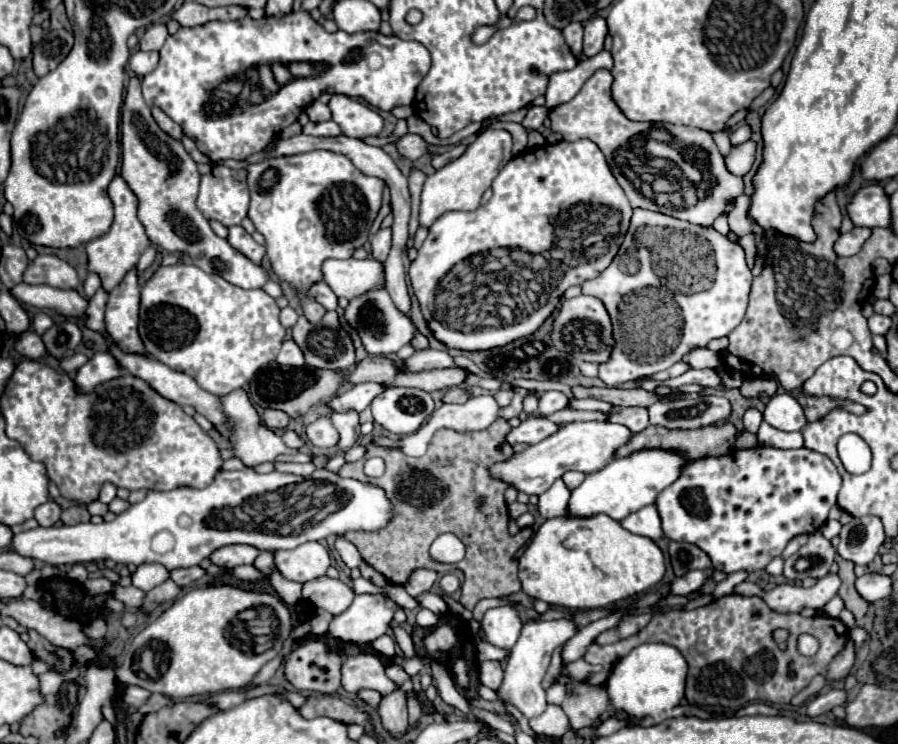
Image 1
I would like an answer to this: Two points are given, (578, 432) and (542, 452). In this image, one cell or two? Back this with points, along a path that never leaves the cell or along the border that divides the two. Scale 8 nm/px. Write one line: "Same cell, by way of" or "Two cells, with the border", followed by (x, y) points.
Same cell, by way of (560, 447)

